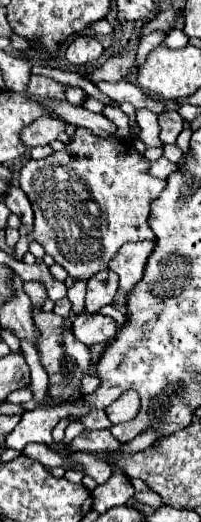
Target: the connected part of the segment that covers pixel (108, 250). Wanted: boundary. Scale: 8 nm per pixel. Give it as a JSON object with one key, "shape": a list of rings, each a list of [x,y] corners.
{"shape":[[[81,127],[81,129],[77,129],[75,135],[71,137],[71,145],[67,145],[67,149],[57,151],[57,153],[53,153],[53,155],[47,155],[47,157],[43,157],[43,159],[39,159],[39,161],[29,159],[29,161],[23,165],[21,173],[19,173],[19,187],[25,191],[25,195],[29,197],[31,205],[33,205],[33,211],[35,211],[35,225],[33,225],[33,231],[29,233],[27,239],[29,239],[29,241],[39,241],[39,243],[43,245],[45,253],[51,255],[71,277],[75,277],[75,279],[79,279],[79,277],[89,279],[89,277],[93,277],[95,273],[109,269],[109,261],[115,257],[115,253],[121,249],[121,245],[125,245],[125,243],[129,243],[129,241],[143,241],[143,239],[155,241],[155,235],[153,235],[151,227],[147,225],[147,217],[149,217],[149,207],[151,207],[151,203],[159,197],[159,193],[165,189],[165,185],[167,185],[165,179],[157,179],[157,177],[153,177],[153,175],[149,173],[149,163],[147,163],[147,159],[145,159],[143,153],[139,153],[129,141],[121,141],[119,137],[97,137],[97,135],[89,133],[89,129]]]}

